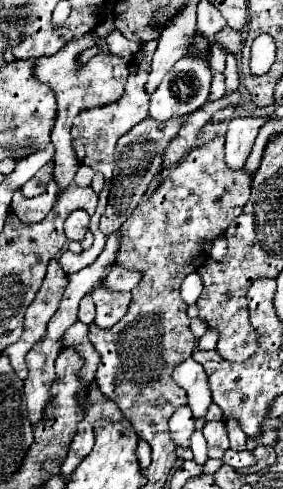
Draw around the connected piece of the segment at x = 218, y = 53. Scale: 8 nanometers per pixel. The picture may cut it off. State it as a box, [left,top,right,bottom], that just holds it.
[211,44,225,72]

